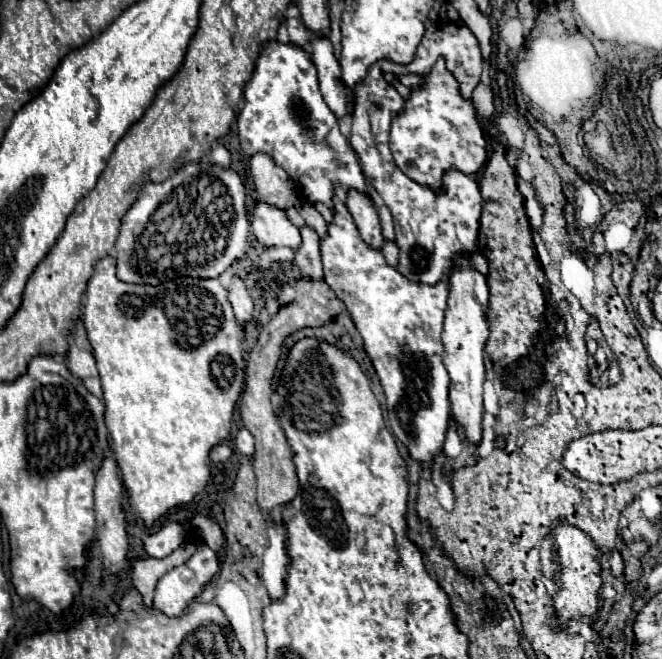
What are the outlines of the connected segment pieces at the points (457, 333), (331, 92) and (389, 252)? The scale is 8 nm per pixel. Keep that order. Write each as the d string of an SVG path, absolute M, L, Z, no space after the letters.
M461 254L455 260L455 272L449 276L449 306L445 314L445 368L451 376L449 384L449 402L451 416L463 426L465 436L473 442L481 442L481 420L483 420L483 380L485 380L485 364L483 364L483 348L489 338L487 326L487 298L489 290L485 284L485 276L473 272L469 268L469 256Z
M317 36L311 40L311 60L319 72L323 100L337 118L347 116L347 88L341 82L341 68L333 54L333 44L327 36Z
M385 240L385 242L383 242L381 252L385 252L385 258L389 260L389 264L393 264L393 266L397 264L397 258L399 258L399 248L397 248L397 244L395 244L395 242Z

